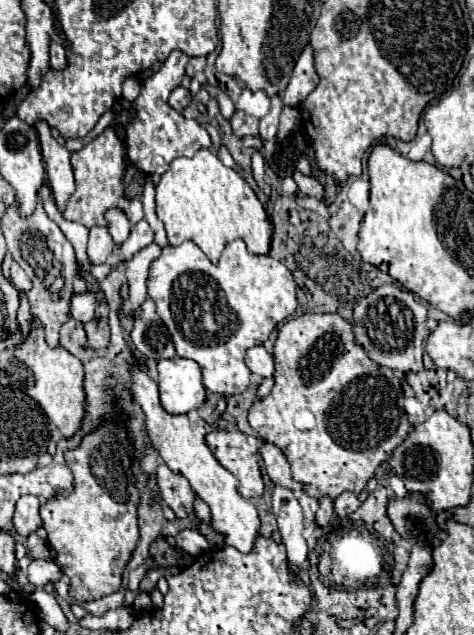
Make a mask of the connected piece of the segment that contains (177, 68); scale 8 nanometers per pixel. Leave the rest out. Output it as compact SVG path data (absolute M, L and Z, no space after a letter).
M175 50L161 66L159 72L151 74L143 84L141 84L141 94L139 98L131 104L133 108L133 122L125 126L127 138L127 158L133 162L141 172L145 174L163 174L169 164L179 158L187 156L191 158L197 150L201 148L211 148L211 138L209 132L197 122L197 120L187 120L181 116L181 112L173 110L167 104L167 98L173 88L177 88L185 76L185 66L187 66L189 56Z

